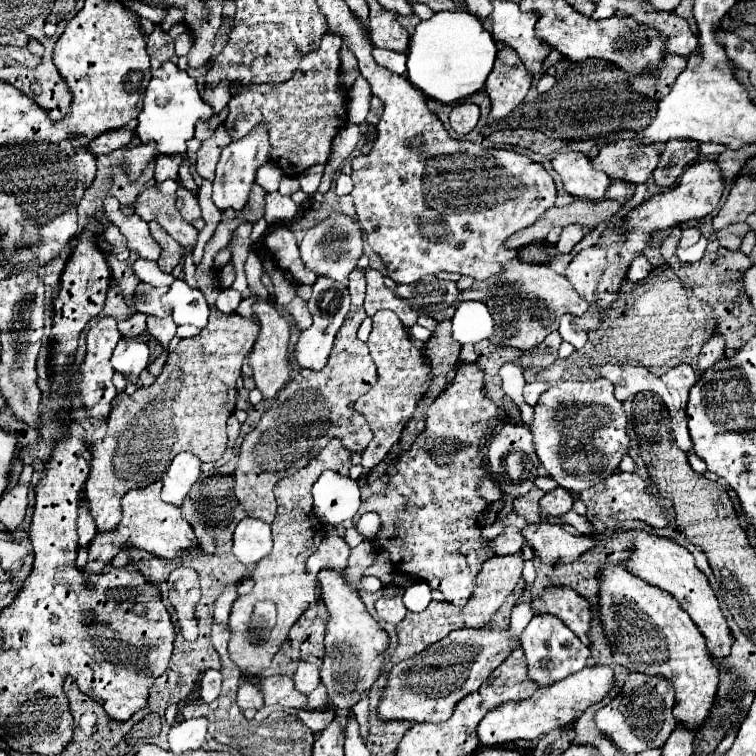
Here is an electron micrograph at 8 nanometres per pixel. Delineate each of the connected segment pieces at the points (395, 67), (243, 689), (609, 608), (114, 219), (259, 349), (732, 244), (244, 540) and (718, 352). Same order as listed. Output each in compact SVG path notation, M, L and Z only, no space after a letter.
M374 48L372 54L374 54L374 58L380 66L388 68L394 74L406 76L406 54L392 52L392 50L382 50L382 48Z
M242 680L238 686L238 706L240 710L246 710L246 708L260 710L264 706L264 696L254 684L250 684L248 680Z
M604 564L602 582L600 582L600 614L602 614L604 632L614 652L614 664L622 664L630 672L640 672L646 676L658 676L658 678L668 680L676 692L674 718L680 724L686 724L686 728L698 730L710 714L720 680L718 680L718 666L708 656L704 636L698 632L696 624L680 608L680 604L670 594L654 588L652 584L646 584L642 578L630 574L628 570L620 566Z
M112 194L104 196L104 208L106 208L108 220L114 226L118 226L120 232L126 236L130 250L138 252L140 258L146 258L146 260L158 260L160 258L160 246L152 240L146 222L142 222L136 214L124 216L120 212L118 200Z
M256 302L252 306L252 310L260 320L260 336L258 336L258 342L254 344L254 350L250 356L250 368L254 370L252 378L256 382L256 388L262 390L264 398L274 398L276 392L288 384L290 372L292 372L290 360L286 360L290 328L288 328L288 322L280 316L280 312L274 308L272 302Z
M740 222L740 224L730 224L722 230L716 230L716 238L720 242L720 246L728 248L728 250L740 250L740 244L742 244L742 238L746 236L748 232L748 224L746 222Z
M248 516L240 520L234 530L234 556L242 564L250 566L260 562L270 552L272 552L270 524Z
M720 334L712 336L704 346L702 346L702 352L700 352L700 360L698 360L698 368L700 372L708 372L710 368L714 368L714 364L724 356L724 340Z

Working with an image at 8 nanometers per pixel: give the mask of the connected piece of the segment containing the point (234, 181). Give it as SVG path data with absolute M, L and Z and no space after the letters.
M258 124L258 128L254 128L248 136L244 136L242 140L230 142L222 150L222 156L220 156L220 162L216 168L216 178L212 182L214 184L212 200L218 210L232 208L234 212L242 212L242 208L246 206L250 188L254 184L254 178L256 178L256 170L270 160L268 150L270 150L270 142L268 142L268 130L264 124Z

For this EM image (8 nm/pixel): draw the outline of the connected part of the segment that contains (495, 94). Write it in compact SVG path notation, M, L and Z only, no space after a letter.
M502 46L498 50L494 68L486 80L484 90L488 92L492 102L486 124L506 118L514 108L524 102L530 90L530 76L512 48Z

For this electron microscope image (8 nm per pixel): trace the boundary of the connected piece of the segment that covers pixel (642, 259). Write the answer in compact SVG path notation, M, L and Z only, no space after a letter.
M642 254L642 256L638 256L638 260L634 260L634 264L630 264L630 272L626 276L630 282L640 282L650 274L650 270L652 270L652 266L646 260L646 256Z

